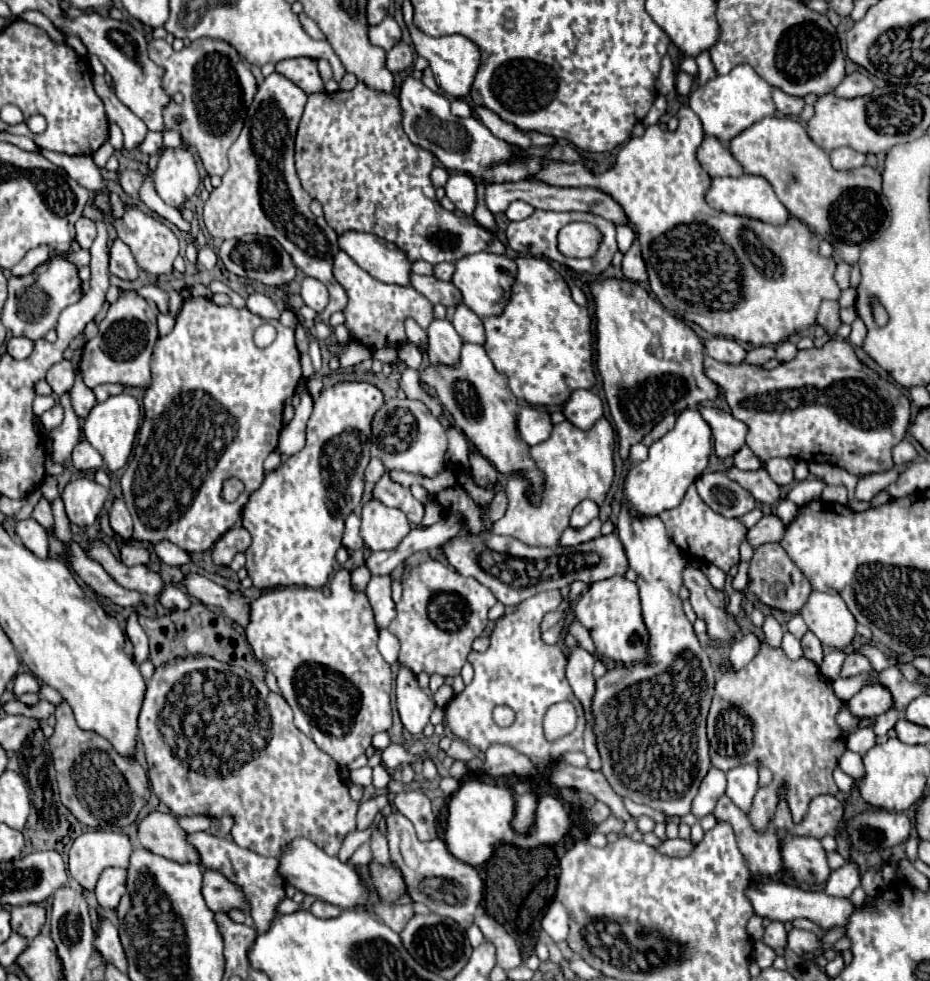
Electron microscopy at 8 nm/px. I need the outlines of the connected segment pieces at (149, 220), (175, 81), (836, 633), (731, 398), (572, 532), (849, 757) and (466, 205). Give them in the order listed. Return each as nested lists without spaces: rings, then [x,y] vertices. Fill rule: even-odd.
[[[127,207],[127,213],[123,215],[123,219],[113,219],[113,225],[119,233],[119,239],[129,245],[137,265],[147,271],[149,275],[167,275],[173,269],[173,261],[179,253],[179,241],[173,235],[173,231],[169,227],[165,227],[161,221],[145,215],[141,209],[137,207]]]
[[[153,39],[149,43],[149,57],[155,65],[163,67],[161,85],[171,101],[163,109],[165,131],[173,129],[181,133],[185,147],[195,147],[209,175],[223,175],[229,167],[227,149],[235,143],[243,129],[243,121],[249,105],[257,93],[257,81],[247,67],[241,63],[239,53],[225,41],[219,39],[197,39],[189,47],[175,51],[165,39]],[[181,91],[183,103],[177,105],[173,95]],[[175,115],[183,115],[185,121],[175,123]]]
[[[813,591],[799,615],[823,645],[843,649],[855,637],[857,621],[837,593]]]
[[[845,339],[799,351],[793,361],[771,371],[749,363],[735,367],[711,357],[705,357],[705,371],[723,389],[733,417],[747,425],[745,443],[761,463],[771,457],[795,457],[831,463],[857,477],[883,473],[893,467],[891,447],[909,427],[909,399],[863,365]]]
[[[593,519],[587,527],[583,527],[583,529],[573,529],[573,527],[569,527],[569,529],[565,529],[563,531],[563,535],[561,535],[561,539],[559,539],[559,545],[565,545],[565,547],[575,547],[575,545],[581,545],[581,543],[585,543],[585,541],[591,541],[591,539],[595,539],[595,537],[599,537],[601,533],[601,521],[599,519]]]
[[[849,749],[841,755],[839,767],[841,767],[847,775],[851,775],[853,779],[861,779],[861,777],[863,777],[863,763],[861,763],[861,755],[857,755],[857,753],[849,751]]]
[[[451,173],[445,185],[447,197],[453,201],[457,211],[471,215],[475,209],[475,181],[467,173]]]

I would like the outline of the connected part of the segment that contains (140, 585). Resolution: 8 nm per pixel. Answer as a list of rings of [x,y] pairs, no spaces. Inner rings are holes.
[[[93,541],[87,545],[87,555],[91,555],[95,561],[99,561],[105,571],[125,589],[133,589],[139,591],[143,595],[149,597],[159,597],[163,591],[163,579],[157,571],[153,571],[149,565],[135,565],[135,567],[127,567],[121,561],[117,561],[113,557],[113,553],[99,541]]]

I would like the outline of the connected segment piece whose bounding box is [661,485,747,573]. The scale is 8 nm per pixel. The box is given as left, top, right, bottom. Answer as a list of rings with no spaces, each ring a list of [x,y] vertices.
[[[691,485],[687,489],[681,505],[671,511],[663,511],[661,519],[665,519],[665,527],[667,527],[671,541],[681,551],[687,551],[691,557],[697,557],[701,563],[717,565],[725,573],[731,569],[731,565],[739,563],[739,545],[745,539],[747,529],[743,527],[743,523],[739,519],[727,519],[727,517],[711,511],[699,497],[695,485]]]

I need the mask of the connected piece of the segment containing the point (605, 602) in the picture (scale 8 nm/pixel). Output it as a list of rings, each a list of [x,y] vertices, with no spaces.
[[[609,577],[597,581],[577,599],[573,611],[581,625],[591,633],[599,659],[621,661],[625,665],[647,659],[647,629],[641,619],[637,583],[627,581],[625,577]]]

